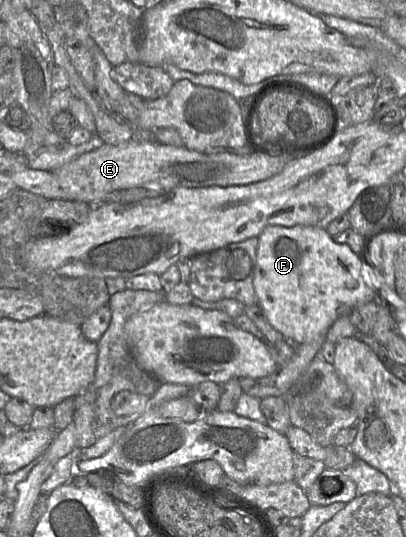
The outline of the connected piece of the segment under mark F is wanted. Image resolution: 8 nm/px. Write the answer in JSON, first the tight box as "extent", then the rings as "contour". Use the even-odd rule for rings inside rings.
{"extent":[253,226,372,345],"contour":[[[267,226],[258,236],[253,286],[257,304],[267,321],[294,345],[310,342],[321,332],[328,331],[340,316],[372,301],[372,292],[363,279],[357,255],[348,245],[336,243],[326,229],[313,226]]]}

